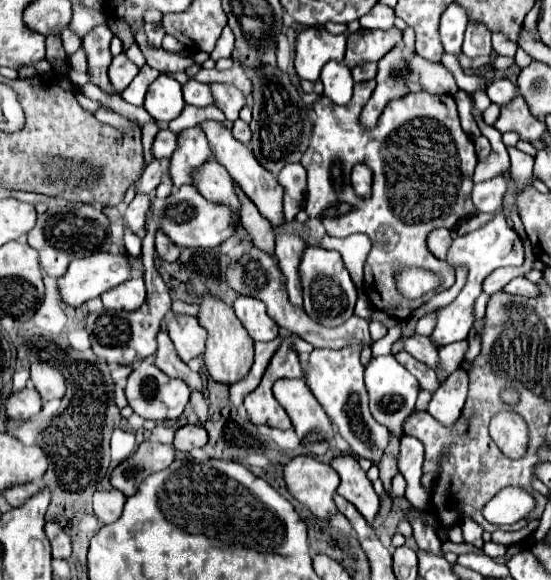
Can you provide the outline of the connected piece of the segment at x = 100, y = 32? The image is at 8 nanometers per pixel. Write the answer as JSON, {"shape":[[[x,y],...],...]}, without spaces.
{"shape":[[[97,25],[89,35],[83,37],[83,49],[87,51],[89,59],[89,73],[91,73],[91,83],[101,87],[107,93],[115,93],[111,89],[111,81],[107,77],[107,67],[111,61],[111,51],[109,51],[109,41],[113,33],[107,25]]]}

